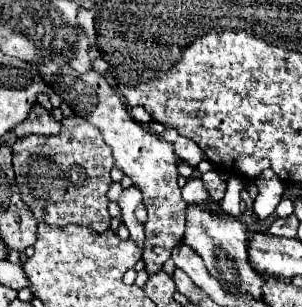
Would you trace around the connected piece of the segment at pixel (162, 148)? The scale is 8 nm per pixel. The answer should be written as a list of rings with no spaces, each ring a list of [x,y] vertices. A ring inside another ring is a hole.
[[[54,63],[40,65],[40,75],[44,77],[46,85],[50,85],[70,107],[76,115],[82,119],[88,119],[94,127],[100,129],[104,141],[110,145],[114,163],[122,167],[122,171],[134,181],[134,185],[142,191],[142,203],[146,205],[148,219],[144,223],[144,263],[146,273],[158,273],[162,271],[164,261],[170,259],[172,249],[182,241],[184,235],[184,213],[186,213],[186,201],[180,195],[180,187],[176,183],[176,155],[172,151],[172,145],[156,137],[154,133],[146,131],[134,119],[128,115],[126,105],[122,99],[114,93],[114,89],[108,85],[108,81],[96,73],[88,71],[86,75],[80,75],[78,71],[72,71],[72,67],[58,67]]]

